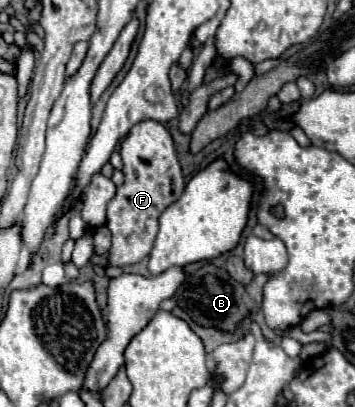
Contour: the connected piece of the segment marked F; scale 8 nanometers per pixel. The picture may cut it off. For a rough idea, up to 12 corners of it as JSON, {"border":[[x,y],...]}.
{"border":[[143,120],[121,142],[107,206],[111,266],[151,252],[185,188],[173,138]]}

